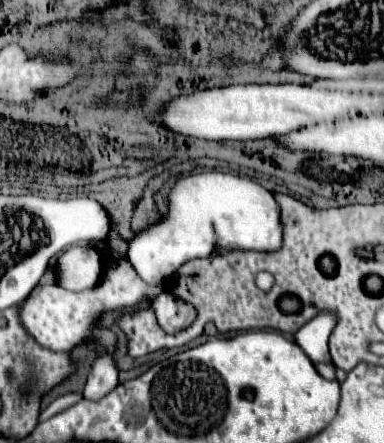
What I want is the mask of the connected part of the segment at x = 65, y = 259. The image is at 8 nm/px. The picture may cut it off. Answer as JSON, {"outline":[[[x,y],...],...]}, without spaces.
{"outline":[[[75,244],[57,258],[59,286],[67,290],[93,288],[101,278],[101,254],[93,246]]]}

